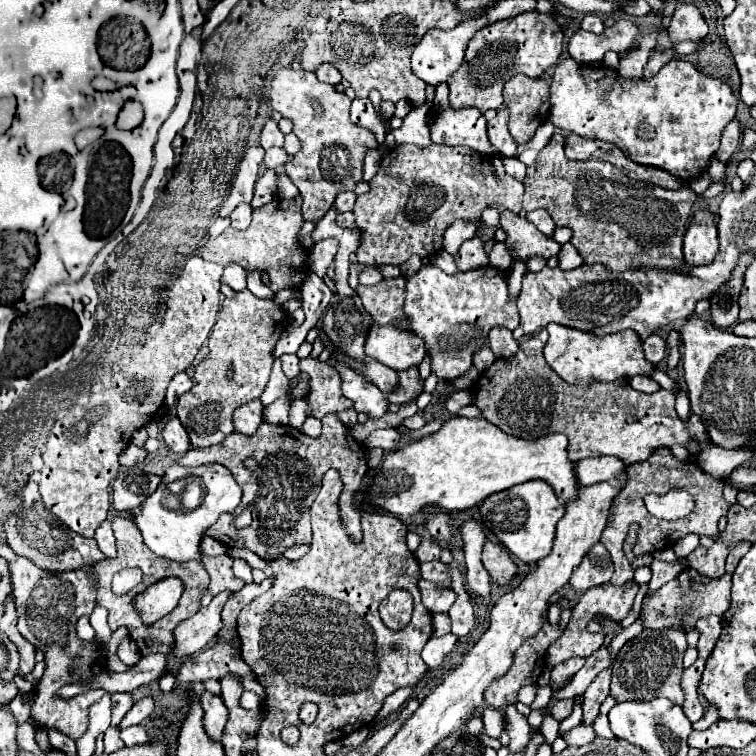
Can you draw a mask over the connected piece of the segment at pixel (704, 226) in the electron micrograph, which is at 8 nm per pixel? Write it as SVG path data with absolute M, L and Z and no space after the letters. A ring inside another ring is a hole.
M699 210L693 214L691 224L685 232L683 252L685 262L691 268L715 260L715 256L719 254L719 238L717 238L717 222L711 212Z

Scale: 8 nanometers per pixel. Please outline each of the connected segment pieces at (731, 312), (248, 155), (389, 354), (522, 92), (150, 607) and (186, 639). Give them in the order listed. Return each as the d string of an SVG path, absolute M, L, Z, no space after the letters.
M745 252L739 258L737 268L733 270L731 280L727 282L727 286L723 286L723 290L719 290L713 298L711 298L711 314L713 314L713 324L717 328L731 328L737 322L737 314L739 314L739 292L743 286L743 274L747 270L747 266L753 262L753 254Z
M253 146L245 152L237 166L237 174L233 180L233 190L231 196L225 200L221 208L221 216L227 218L241 202L251 202L253 200L253 188L259 178L259 164L263 162L265 150L261 146Z
M375 324L365 342L365 354L401 372L419 366L425 358L423 340L393 324Z
M515 74L503 88L505 106L509 108L509 132L517 146L525 146L543 122L549 108L549 84L543 78Z
M175 576L163 578L161 582L149 586L143 594L135 598L135 606L141 612L143 622L153 624L155 620L169 614L177 606L181 592L183 592L183 582Z
M223 590L221 594L217 594L211 604L207 608L201 608L193 618L183 620L177 628L175 628L175 656L189 656L201 648L205 648L223 628L223 620L221 620L221 612L223 606L227 602L227 598L233 592Z

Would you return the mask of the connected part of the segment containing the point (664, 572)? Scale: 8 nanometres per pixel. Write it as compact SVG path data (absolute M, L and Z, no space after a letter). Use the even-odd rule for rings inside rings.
M677 558L675 562L661 562L661 560L651 562L653 578L651 578L647 590L653 590L653 592L655 592L655 590L661 588L665 582L669 582L673 576L677 576L681 570L685 570L685 566L687 566L687 558Z

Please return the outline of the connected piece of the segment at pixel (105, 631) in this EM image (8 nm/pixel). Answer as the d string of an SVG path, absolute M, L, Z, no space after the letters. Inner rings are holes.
M95 606L95 610L93 610L89 622L91 622L91 626L95 628L99 642L107 644L107 642L111 640L111 636L113 636L113 632L109 630L109 624L107 624L107 610L103 610L101 606Z

